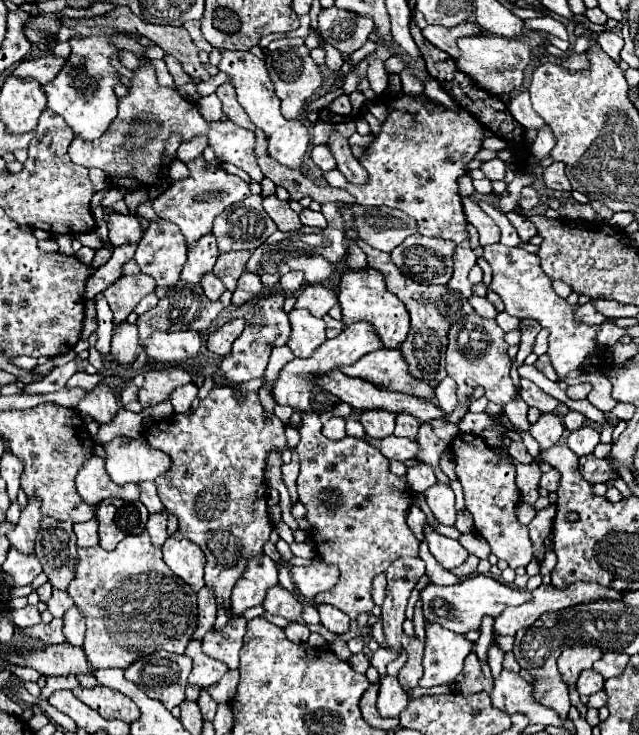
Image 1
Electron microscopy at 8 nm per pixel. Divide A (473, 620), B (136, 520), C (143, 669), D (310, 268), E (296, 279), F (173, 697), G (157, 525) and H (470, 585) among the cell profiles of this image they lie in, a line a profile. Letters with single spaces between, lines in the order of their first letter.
A H
B
C F
D
E
G

